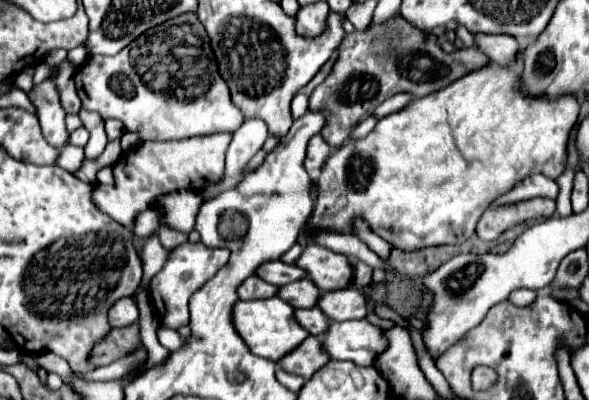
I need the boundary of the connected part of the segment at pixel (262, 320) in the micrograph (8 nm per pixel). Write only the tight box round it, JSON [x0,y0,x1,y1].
[233,297,309,363]

